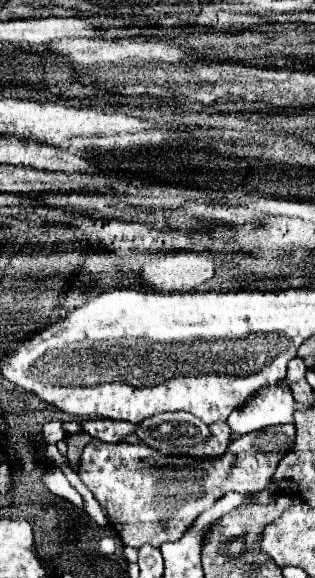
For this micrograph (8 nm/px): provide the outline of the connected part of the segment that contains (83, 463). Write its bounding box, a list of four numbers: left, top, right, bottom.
[78,423,295,549]

